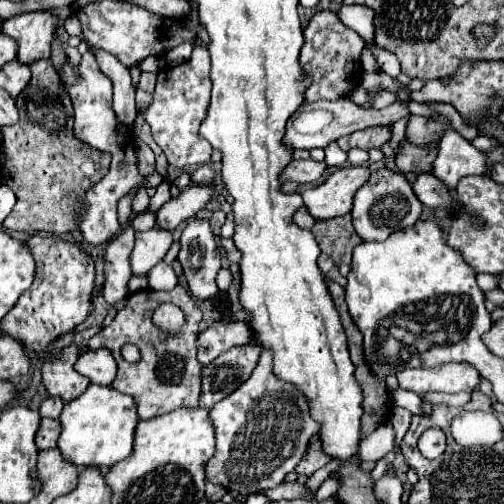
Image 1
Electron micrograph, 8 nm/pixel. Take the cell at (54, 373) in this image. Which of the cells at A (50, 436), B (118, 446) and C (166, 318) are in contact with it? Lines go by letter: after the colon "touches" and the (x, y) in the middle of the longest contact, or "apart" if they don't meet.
A: apart
B: touches (79, 395)
C: apart

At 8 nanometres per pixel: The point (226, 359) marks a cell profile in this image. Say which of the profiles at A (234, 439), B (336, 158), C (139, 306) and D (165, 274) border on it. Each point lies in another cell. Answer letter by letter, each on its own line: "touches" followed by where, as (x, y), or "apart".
A: touches (242, 382)
B: apart
C: touches (201, 385)
D: apart

